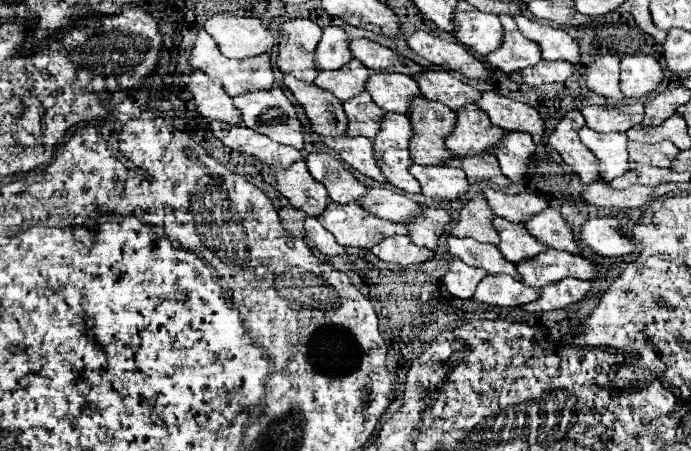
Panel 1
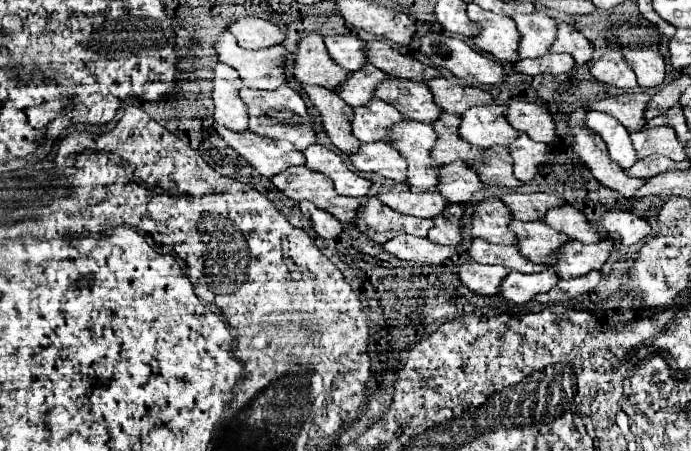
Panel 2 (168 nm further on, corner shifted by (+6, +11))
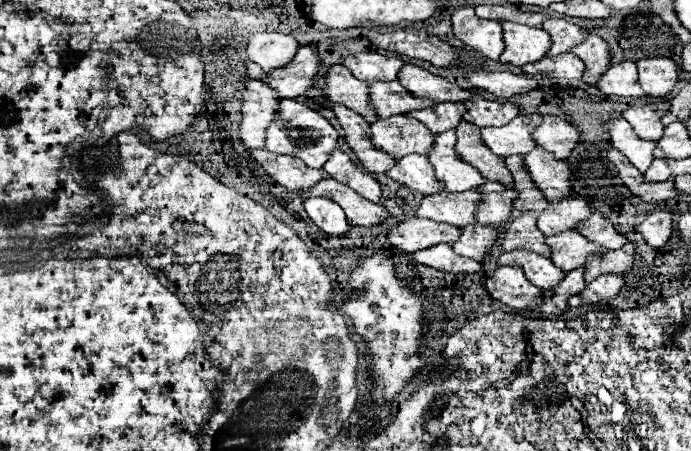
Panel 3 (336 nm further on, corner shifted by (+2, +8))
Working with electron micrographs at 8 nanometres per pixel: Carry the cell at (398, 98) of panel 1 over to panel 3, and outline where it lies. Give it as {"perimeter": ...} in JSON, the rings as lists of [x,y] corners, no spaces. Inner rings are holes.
{"perimeter":[[[438,102],[424,110],[412,110],[406,116],[420,120],[432,134],[440,134],[440,132],[456,128],[456,124],[462,120],[462,114],[464,114],[464,104]]]}

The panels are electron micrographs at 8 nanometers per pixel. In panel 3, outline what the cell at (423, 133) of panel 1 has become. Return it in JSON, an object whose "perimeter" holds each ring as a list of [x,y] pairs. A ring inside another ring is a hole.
{"perimeter":[[[462,120],[456,126],[456,136],[456,154],[460,156],[460,160],[474,166],[484,178],[496,180],[506,188],[512,188],[512,174],[504,166],[504,158],[486,148],[486,144],[480,140],[480,128],[476,124]]]}

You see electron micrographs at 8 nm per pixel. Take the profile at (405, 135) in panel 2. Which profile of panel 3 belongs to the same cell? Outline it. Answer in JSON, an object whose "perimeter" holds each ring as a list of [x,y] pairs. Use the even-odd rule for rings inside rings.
{"perimeter":[[[454,130],[434,134],[434,144],[428,152],[428,160],[434,168],[434,178],[440,184],[444,184],[446,192],[472,190],[480,186],[484,178],[480,176],[480,172],[476,172],[476,168],[458,160],[454,152],[454,144],[456,144]]]}

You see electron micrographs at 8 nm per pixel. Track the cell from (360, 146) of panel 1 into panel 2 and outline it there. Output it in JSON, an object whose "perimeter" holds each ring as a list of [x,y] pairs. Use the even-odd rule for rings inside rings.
{"perimeter":[[[366,143],[362,145],[360,153],[350,155],[350,161],[356,171],[380,173],[388,179],[406,183],[408,165],[404,157],[400,157],[400,153],[388,143]]]}

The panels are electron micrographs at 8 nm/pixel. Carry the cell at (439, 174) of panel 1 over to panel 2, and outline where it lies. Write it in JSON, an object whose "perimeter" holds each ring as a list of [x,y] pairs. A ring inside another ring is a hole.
{"perimeter":[[[454,161],[452,165],[444,165],[440,167],[440,185],[436,187],[450,203],[472,203],[472,195],[480,189],[484,189],[484,183],[480,181],[478,173],[466,163],[466,161]]]}

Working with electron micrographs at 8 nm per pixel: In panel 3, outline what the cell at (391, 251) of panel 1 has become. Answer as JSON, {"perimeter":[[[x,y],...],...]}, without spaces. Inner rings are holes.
{"perimeter":[[[436,244],[418,252],[408,254],[414,262],[420,262],[424,266],[432,266],[444,272],[478,272],[482,270],[482,264],[464,256],[458,256],[450,244]]]}

